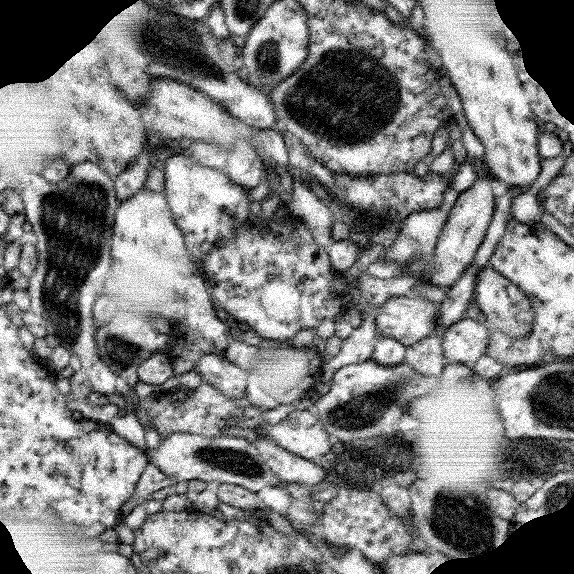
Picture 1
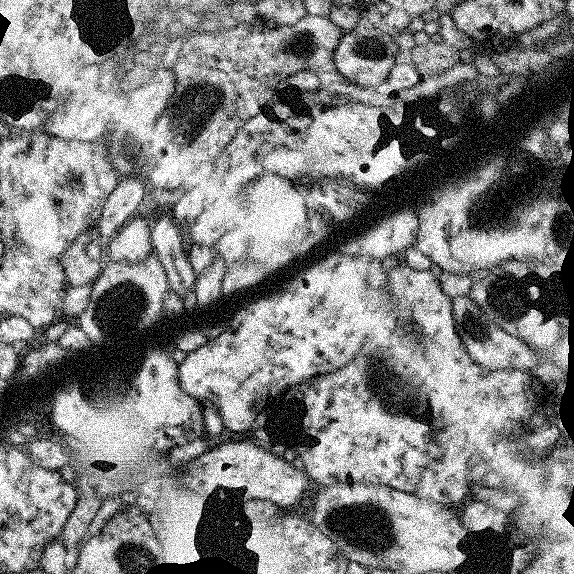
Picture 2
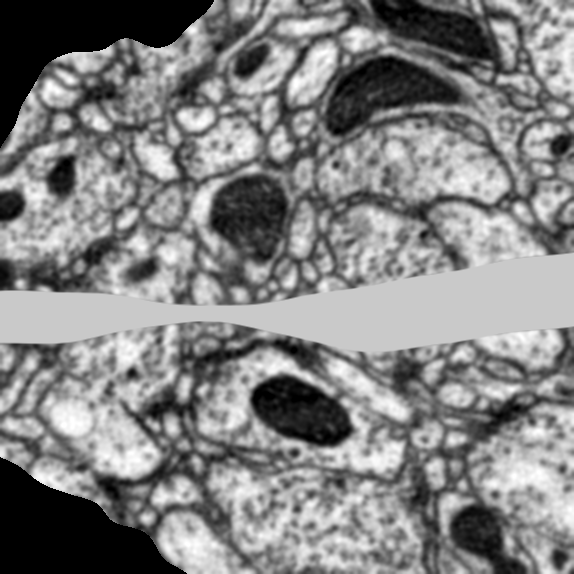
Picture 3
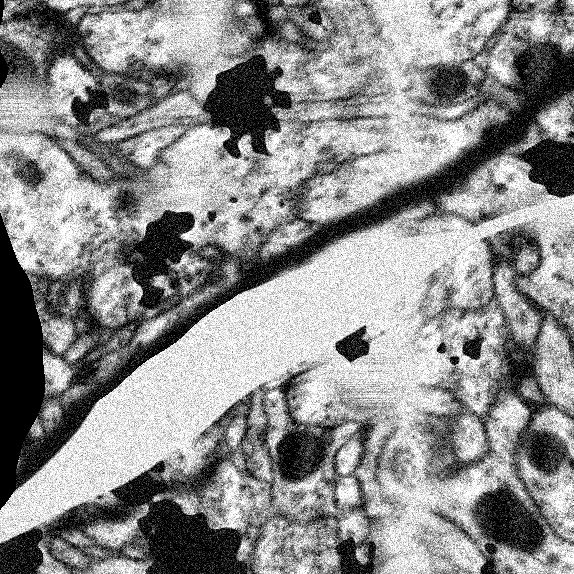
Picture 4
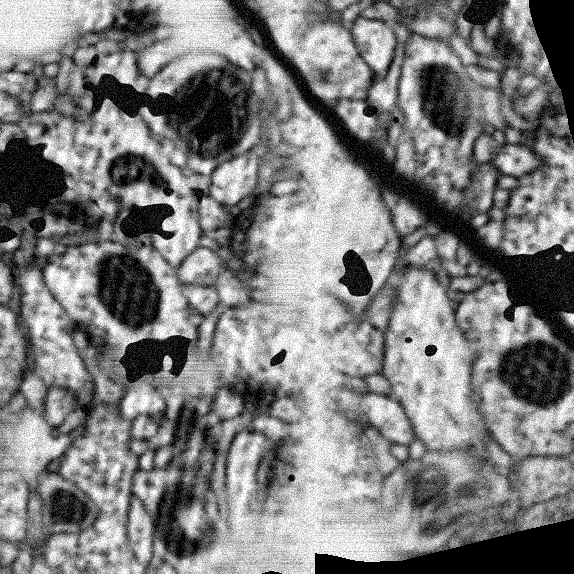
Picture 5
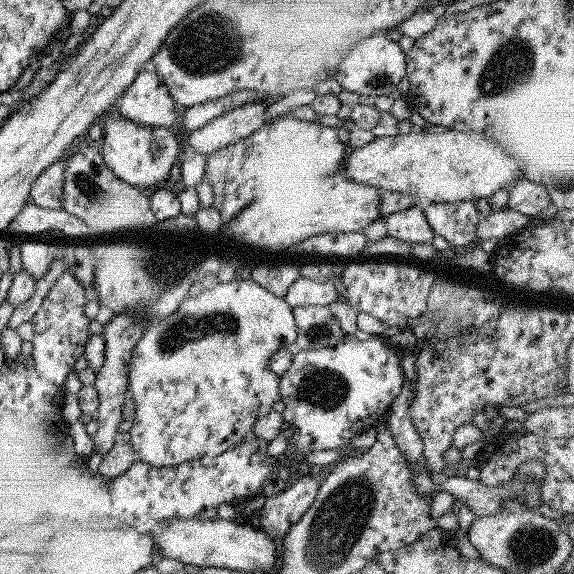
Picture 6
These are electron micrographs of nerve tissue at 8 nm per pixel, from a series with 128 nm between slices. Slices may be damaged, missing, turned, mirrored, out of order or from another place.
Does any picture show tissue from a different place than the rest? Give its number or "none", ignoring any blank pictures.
4

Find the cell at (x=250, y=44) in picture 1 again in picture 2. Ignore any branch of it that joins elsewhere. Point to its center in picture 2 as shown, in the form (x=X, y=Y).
(x=489, y=347)

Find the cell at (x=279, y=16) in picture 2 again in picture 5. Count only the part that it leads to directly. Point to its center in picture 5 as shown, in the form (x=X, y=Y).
(x=515, y=160)

